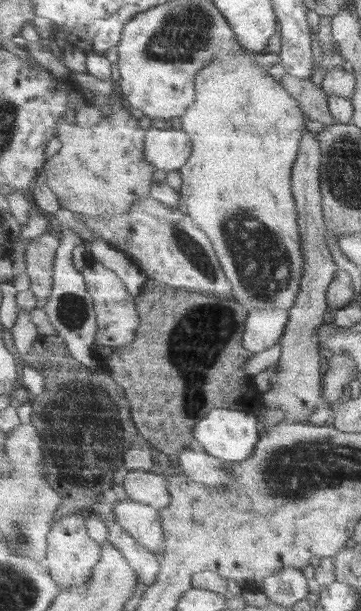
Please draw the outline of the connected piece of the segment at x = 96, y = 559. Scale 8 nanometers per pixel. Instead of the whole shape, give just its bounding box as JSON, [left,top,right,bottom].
[43,511,103,589]

